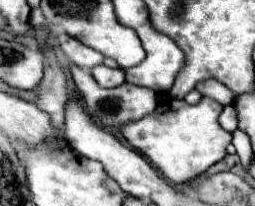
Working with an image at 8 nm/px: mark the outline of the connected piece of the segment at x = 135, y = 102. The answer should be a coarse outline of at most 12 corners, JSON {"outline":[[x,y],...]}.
{"outline":[[73,67],[75,89],[89,115],[119,127],[155,111],[157,93],[123,83],[99,87]]}

